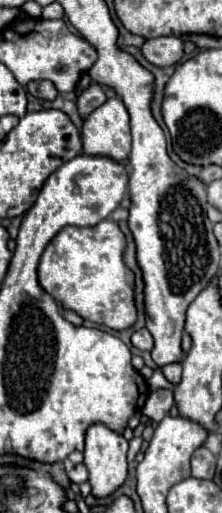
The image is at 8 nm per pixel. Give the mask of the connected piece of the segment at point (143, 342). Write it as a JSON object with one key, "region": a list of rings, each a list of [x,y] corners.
{"region":[[[141,328],[141,330],[133,332],[131,342],[133,342],[133,346],[139,348],[139,350],[151,350],[151,348],[153,348],[153,336],[147,332],[147,328]]]}

